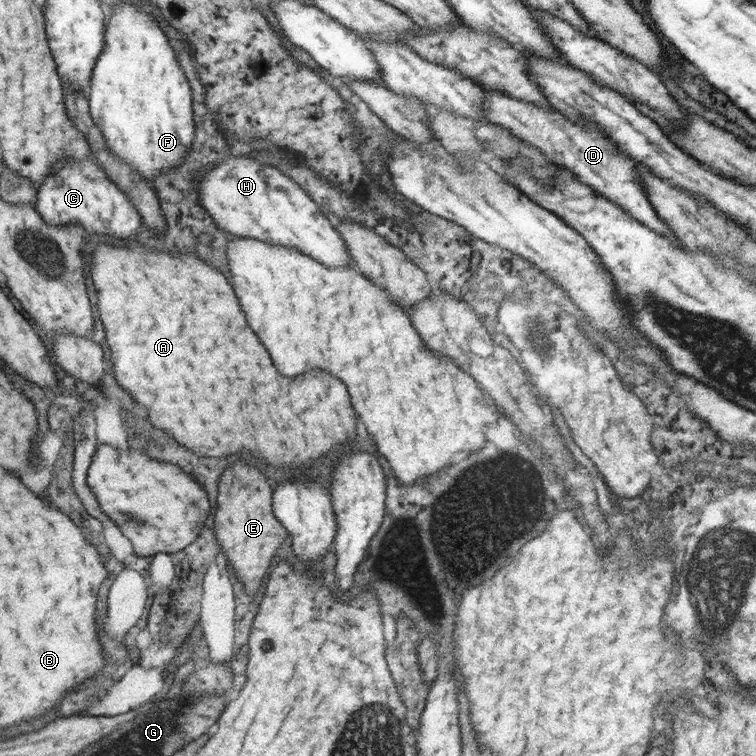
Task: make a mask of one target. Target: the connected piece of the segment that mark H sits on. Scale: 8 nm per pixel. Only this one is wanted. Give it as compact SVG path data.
M230 154L228 158L216 163L216 166L208 171L204 182L200 183L200 200L206 212L214 219L216 226L227 230L234 237L250 237L270 244L296 247L304 255L319 260L326 267L344 267L354 263L346 242L342 240L342 234L338 234L332 228L332 224L320 214L319 204L316 204L316 201L298 186L298 182L294 182L294 178L288 178L280 170L256 162L254 158Z

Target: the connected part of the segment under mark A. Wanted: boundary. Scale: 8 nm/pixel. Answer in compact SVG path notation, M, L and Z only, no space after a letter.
M108 242L100 243L93 255L92 275L95 286L98 290L99 310L104 322L109 342L112 350L112 361L114 362L115 379L119 385L127 390L137 407L144 412L146 417L154 426L162 426L166 432L172 432L174 438L186 446L198 452L200 456L226 456L230 452L262 452L262 458L274 466L292 466L302 468L310 466L314 460L322 458L330 450L338 450L340 444L348 444L356 436L356 424L350 408L350 396L346 392L346 384L342 384L340 377L332 376L330 371L312 370L304 372L304 376L296 376L296 380L282 376L276 366L272 364L272 358L268 350L262 346L254 330L248 326L244 312L240 310L238 298L234 296L232 286L226 282L226 276L215 267L212 267L198 257L196 252L162 252L156 248L144 245L140 246L113 246Z

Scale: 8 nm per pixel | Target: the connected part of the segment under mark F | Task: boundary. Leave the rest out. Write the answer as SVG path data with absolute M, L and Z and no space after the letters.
M122 1L112 9L113 15L107 24L107 50L99 60L92 78L89 99L96 123L116 155L120 155L128 165L132 165L146 181L154 182L174 167L184 163L188 150L194 141L193 96L188 79L180 64L176 62L176 51L171 41L152 14L142 12L138 6Z

